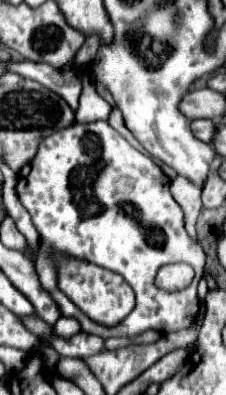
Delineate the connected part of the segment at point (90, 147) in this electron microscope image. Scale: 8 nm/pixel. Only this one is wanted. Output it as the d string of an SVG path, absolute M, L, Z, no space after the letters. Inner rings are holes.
M94 121L94 123L84 123L84 125L74 123L62 131L52 133L50 137L46 137L40 143L36 157L18 171L18 185L16 185L18 199L32 215L34 227L38 229L38 235L40 235L40 247L38 247L38 257L36 257L36 271L38 271L40 283L54 297L62 315L74 317L80 323L82 331L96 333L102 339L108 339L108 337L136 337L148 329L154 329L160 333L172 333L178 329L186 329L194 323L198 307L200 307L198 295L196 295L196 285L198 285L200 277L204 275L206 257L204 257L202 247L186 233L184 213L182 213L180 205L174 201L174 197L170 195L168 185L170 185L170 179L164 177L160 167L150 157L136 151L106 121ZM56 253L66 255L66 257L78 257L78 259L96 263L98 267L104 267L108 271L122 275L124 281L136 293L134 311L116 327L96 325L58 289L56 263L54 263ZM180 261L192 265L194 273L196 273L192 283L186 287L186 291L178 291L174 295L172 291L158 289L152 283L158 269L162 265L180 263Z

